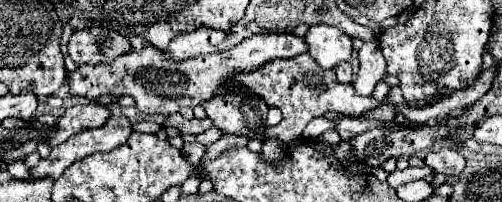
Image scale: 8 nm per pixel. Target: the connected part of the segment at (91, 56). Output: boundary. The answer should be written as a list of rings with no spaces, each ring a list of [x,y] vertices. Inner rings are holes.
[[[112,29],[74,31],[68,41],[68,55],[76,65],[112,63],[114,57],[130,51],[128,39]]]

